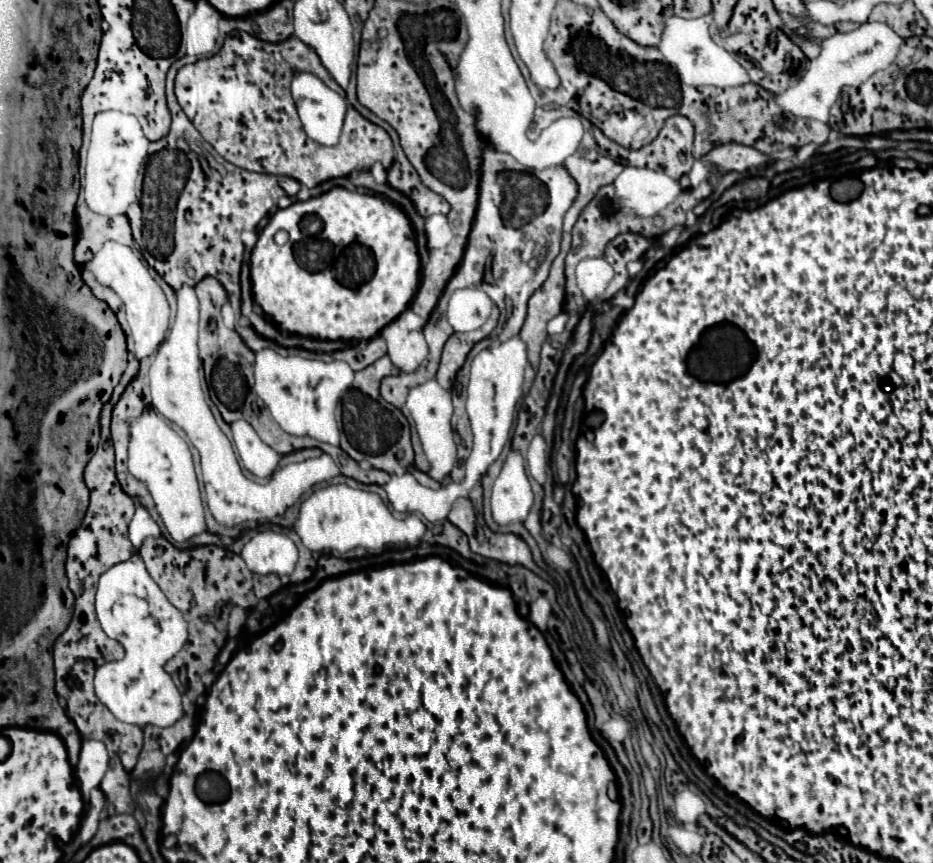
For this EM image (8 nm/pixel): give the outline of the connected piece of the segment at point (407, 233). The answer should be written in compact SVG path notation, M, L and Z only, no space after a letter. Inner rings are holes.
M334 187L334 189L330 189L330 191L326 191L318 197L312 197L308 201L296 201L286 209L278 209L270 217L270 223L262 229L262 233L258 237L258 243L252 251L250 275L252 275L252 291L254 291L256 303L282 329L286 329L290 333L296 333L296 335L306 335L306 337L312 337L312 339L370 339L376 333L380 333L384 329L384 325L394 321L408 307L408 303L414 297L414 293L418 289L418 283L420 283L420 257L418 257L416 241L414 241L412 223L410 223L408 215L398 205L394 205L392 201L388 201L380 195L358 193L358 191L348 191L344 187ZM280 229L286 229L290 233L290 241L286 245L276 245L274 243L274 235Z

